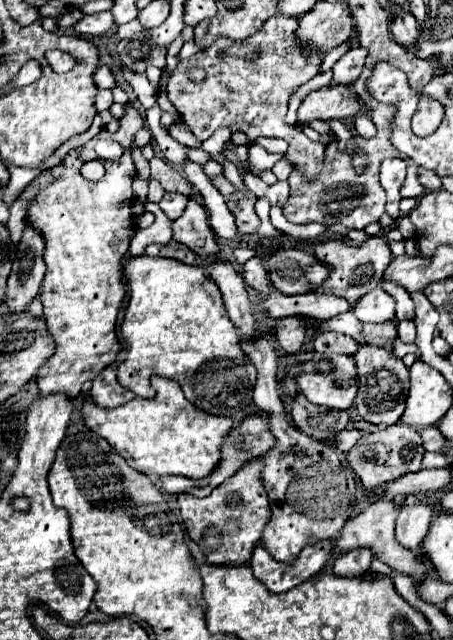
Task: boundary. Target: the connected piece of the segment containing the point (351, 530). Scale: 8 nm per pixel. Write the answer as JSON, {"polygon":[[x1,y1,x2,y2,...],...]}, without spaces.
{"polygon":[[379,497,375,503,371,503,365,511,361,511,357,517,353,517,351,521,345,523,345,527,341,529,341,535,337,537,337,543,335,543,335,553,329,557,329,561,333,561,339,553,345,553,345,551,351,551,351,549,357,549,357,547,371,547,373,549,373,555,377,555,383,563,387,563,393,571,397,573,405,573,405,575,411,575,415,579,423,579,425,571,427,571,427,565,419,559,417,553,401,547,397,541,395,541,395,535,393,535,393,529,395,529,395,515,401,511,401,507,393,501,393,499,387,499,387,497]]}

